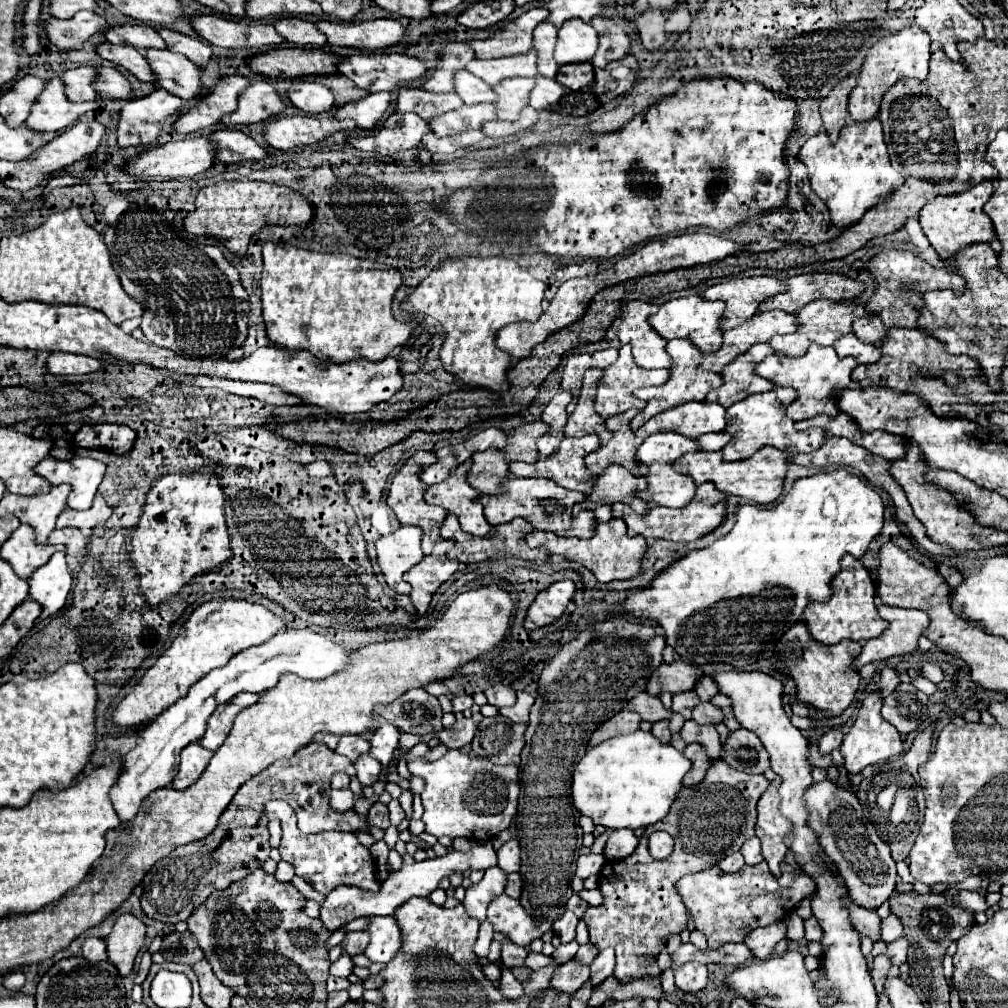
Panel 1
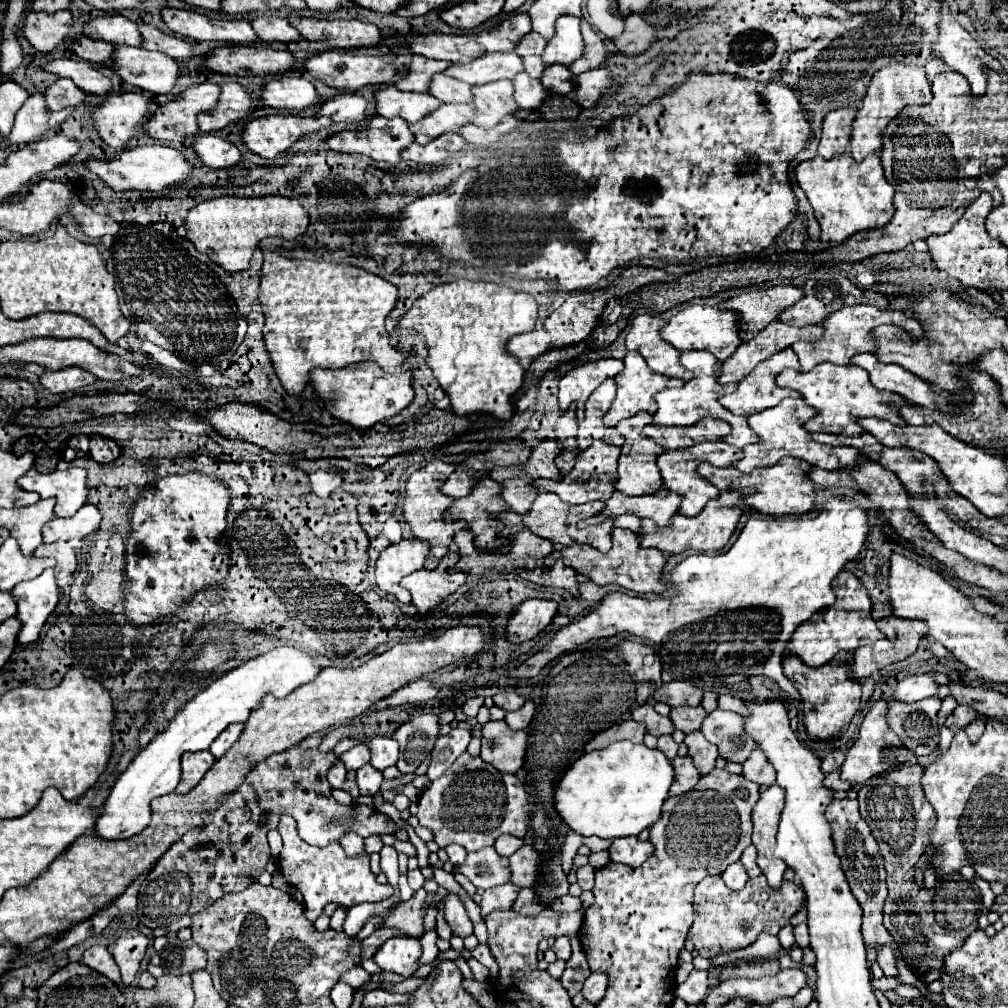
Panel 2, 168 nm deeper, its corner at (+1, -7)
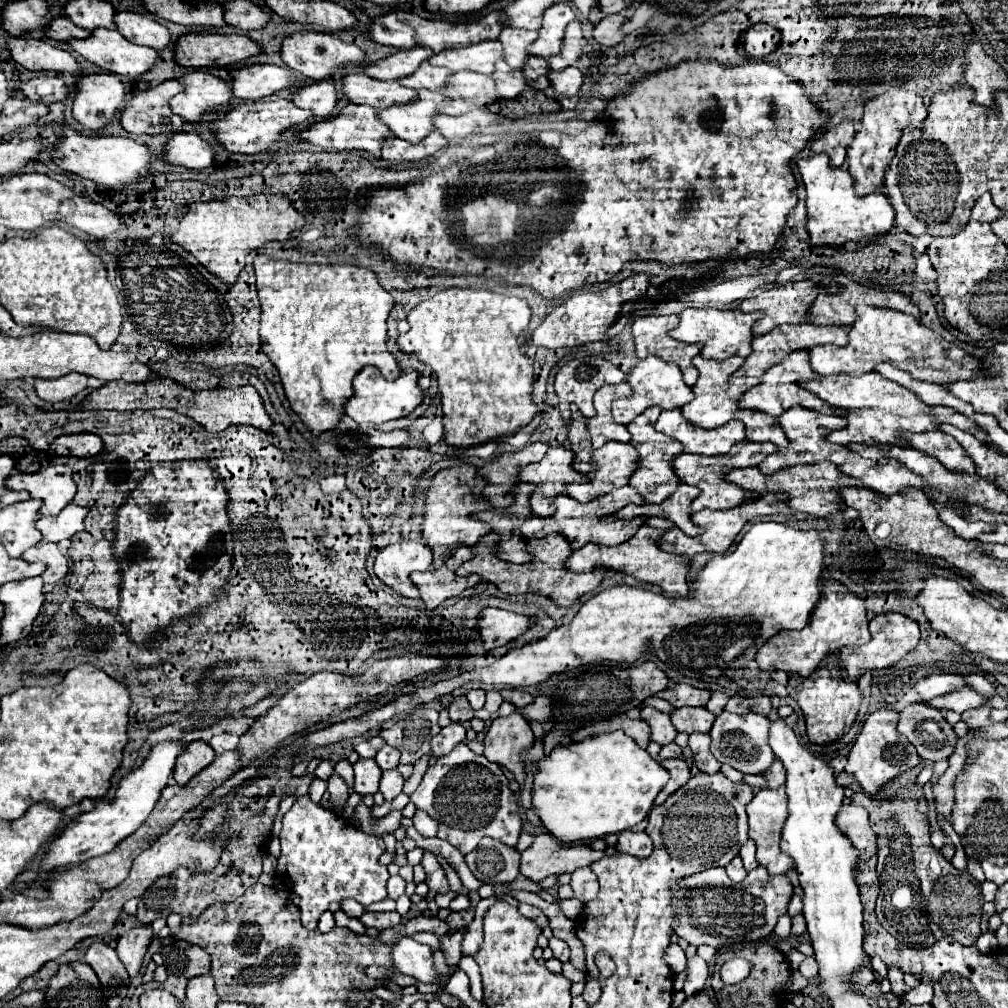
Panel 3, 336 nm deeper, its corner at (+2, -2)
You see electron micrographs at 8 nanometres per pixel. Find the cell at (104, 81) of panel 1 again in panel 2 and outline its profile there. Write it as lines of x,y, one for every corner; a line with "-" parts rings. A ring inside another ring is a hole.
56,59
56,61
50,61
44,69
58,77
72,79
86,93
92,93
98,97
108,97
112,93
112,81
108,77
104,77
98,69
90,67
90,63
86,63
86,61

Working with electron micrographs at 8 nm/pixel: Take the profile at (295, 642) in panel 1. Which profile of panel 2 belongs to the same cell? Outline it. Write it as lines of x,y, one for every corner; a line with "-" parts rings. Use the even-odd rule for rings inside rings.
288,643
274,647
258,657
244,661
240,667
222,673
208,687
204,687
194,699
190,699
168,725
158,731
152,741
142,747
130,761
128,769
118,777
112,787
104,811
98,819
98,835
104,839
128,839
140,833
150,823
150,801
168,795
180,783
180,757
186,751
204,751
230,723
244,723
252,709
256,709
266,693
284,697
296,687
310,683
318,677
322,667
316,659

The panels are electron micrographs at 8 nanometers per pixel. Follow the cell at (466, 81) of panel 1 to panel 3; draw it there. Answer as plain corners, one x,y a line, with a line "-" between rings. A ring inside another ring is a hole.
425,60
425,62
421,62
421,66
413,74
399,78
399,84
405,84
407,88
413,88
413,90
427,88
433,92
443,92
447,78
449,78
449,70
435,68

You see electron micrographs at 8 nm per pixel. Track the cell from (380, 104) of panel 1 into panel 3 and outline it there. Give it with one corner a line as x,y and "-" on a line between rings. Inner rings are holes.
315,82
311,86
301,86
291,100
297,108
311,110
313,116
329,118
337,106
337,90
331,82

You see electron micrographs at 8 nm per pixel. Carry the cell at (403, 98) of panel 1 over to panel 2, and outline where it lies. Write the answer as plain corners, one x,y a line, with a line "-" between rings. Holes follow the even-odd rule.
384,85
376,91
376,113
382,117
404,117
408,123
418,123
422,117
430,115
442,105
432,95
422,93
406,93
396,89
394,85

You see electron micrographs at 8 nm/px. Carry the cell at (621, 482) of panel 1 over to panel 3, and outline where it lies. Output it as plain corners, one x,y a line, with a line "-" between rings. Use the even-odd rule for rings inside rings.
685,482
679,484
677,492
673,496
669,496
669,500
665,500
665,504
645,504
645,506
629,506
623,512
627,512
627,518
643,518
643,516
661,516
661,518
669,518
677,524
677,528
683,530
683,534
687,536
699,536
703,534
703,528
697,526
691,516
691,502
699,496
699,488
689,486

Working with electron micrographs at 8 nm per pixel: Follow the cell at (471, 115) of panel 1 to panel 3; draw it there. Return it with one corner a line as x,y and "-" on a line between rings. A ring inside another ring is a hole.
419,90
419,100
413,104
397,104
385,110
377,110
377,118
401,140
421,142
433,130
433,114
439,112
439,106
445,98
439,92

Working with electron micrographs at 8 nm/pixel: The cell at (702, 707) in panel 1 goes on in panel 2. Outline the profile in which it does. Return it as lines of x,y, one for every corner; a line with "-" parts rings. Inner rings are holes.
716,709
706,715
702,729
704,737
718,747
718,753
734,763
746,761
750,751
756,747
752,737
746,737
742,729
742,717
732,711

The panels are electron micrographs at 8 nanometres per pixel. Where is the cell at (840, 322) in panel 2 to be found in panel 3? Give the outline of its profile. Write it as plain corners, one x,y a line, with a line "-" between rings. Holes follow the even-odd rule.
859,306
857,316
859,318
855,320
851,334
849,334
849,346
833,348
833,344
825,344
821,348
809,350
809,360
817,374
861,376
865,372
873,372
875,366
881,362
895,364
899,370
907,372
915,380
929,382
929,384
941,384
941,386
957,382
957,380
975,380
987,374
975,356
943,340
939,334
931,332
921,322
913,320
913,316
909,314
887,310
887,308

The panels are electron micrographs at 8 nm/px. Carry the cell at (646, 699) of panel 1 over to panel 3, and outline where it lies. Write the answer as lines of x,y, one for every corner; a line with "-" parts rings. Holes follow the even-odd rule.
641,708
641,718
651,726
651,740
665,746
675,740
677,730
671,724
669,714
661,714
655,708

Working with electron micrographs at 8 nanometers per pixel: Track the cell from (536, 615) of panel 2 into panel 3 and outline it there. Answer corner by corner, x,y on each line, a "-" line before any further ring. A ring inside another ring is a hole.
483,608
477,618
479,638
487,652
515,640
519,634
527,632
529,624
531,624
529,616
513,614
499,608

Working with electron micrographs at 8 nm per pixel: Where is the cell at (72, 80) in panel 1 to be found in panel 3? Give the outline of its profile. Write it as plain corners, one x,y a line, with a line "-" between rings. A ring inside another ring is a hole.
37,76
31,78
21,86
21,92
25,98
31,102
43,102
43,104
53,104
53,102
63,102
67,98
67,86
59,76

